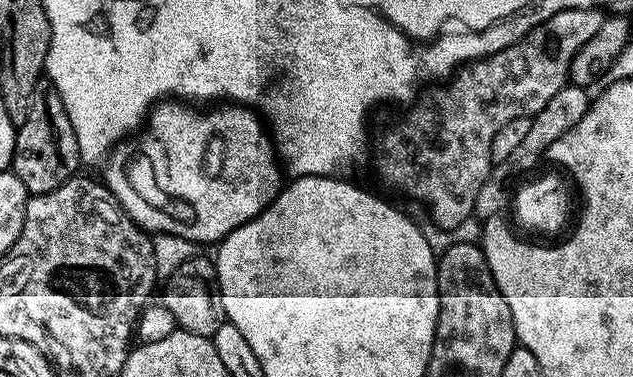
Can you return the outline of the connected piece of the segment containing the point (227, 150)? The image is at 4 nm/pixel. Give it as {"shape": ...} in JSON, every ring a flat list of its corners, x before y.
{"shape":[[184,101,157,103,146,119,148,135,141,134,136,147,132,141,121,142,109,154,102,179,121,209,145,231,182,237,197,245,216,245,276,200,282,190,282,167,263,118,251,107,216,105,213,111,199,111,196,107]]}

